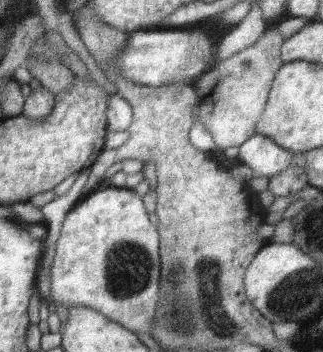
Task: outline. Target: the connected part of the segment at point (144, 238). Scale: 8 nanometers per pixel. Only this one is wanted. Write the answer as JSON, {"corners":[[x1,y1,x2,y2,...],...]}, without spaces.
{"corners":[[108,187,103,190,94,190,87,195,87,198,76,207,72,208,66,215,62,225,60,237,57,240,56,253,53,264,51,266,51,295,52,298,66,308,72,306,84,306,84,308,94,308,100,314,104,314,106,318,114,320,128,328,130,331,144,332,150,334,152,326,154,326,154,314,156,314,156,306,158,306,158,298,160,298,160,248,159,232,157,225,152,224,146,212,146,207,142,202,142,197,138,196,134,190,120,187]]}

